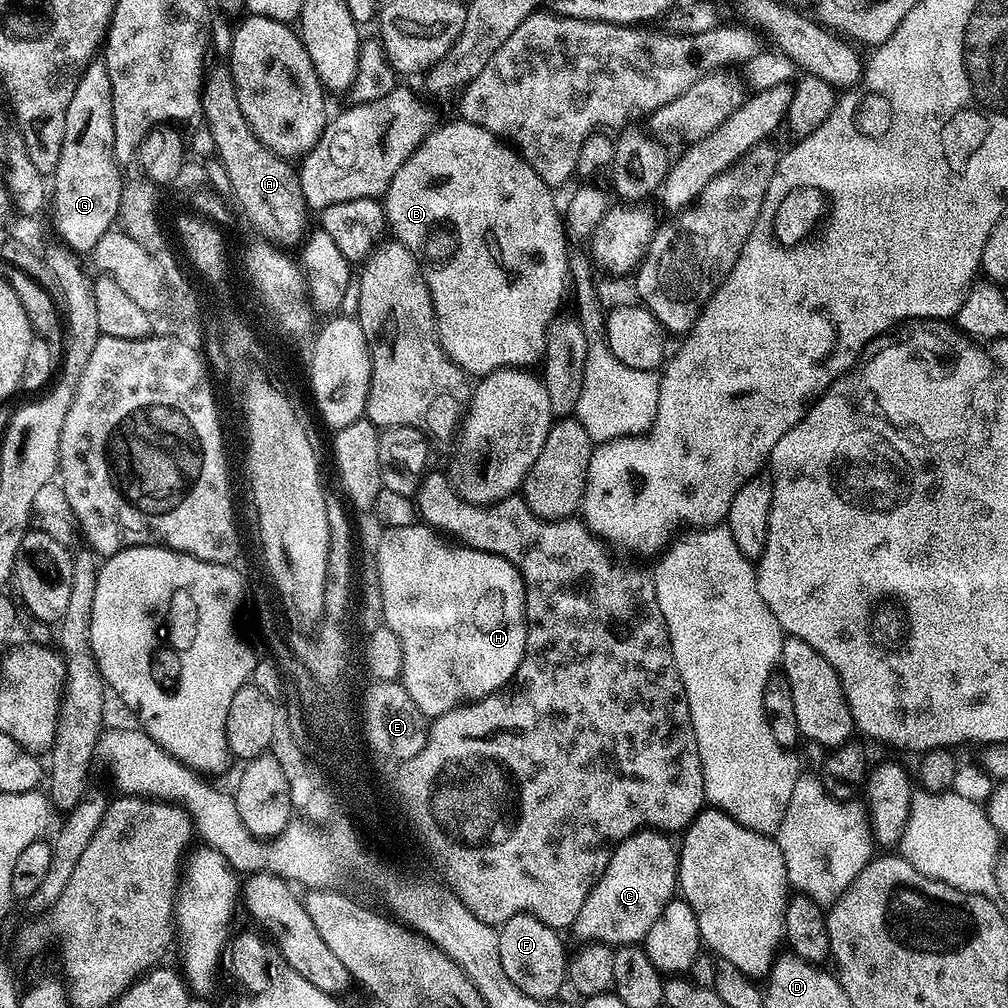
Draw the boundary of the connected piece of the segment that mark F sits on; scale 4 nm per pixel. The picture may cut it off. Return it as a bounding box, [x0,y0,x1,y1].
[498,912,566,1001]

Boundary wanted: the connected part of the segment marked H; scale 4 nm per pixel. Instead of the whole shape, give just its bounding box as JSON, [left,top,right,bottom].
[377,522,528,718]

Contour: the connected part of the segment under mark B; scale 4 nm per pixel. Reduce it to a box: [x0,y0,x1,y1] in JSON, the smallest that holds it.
[382,118,570,378]

